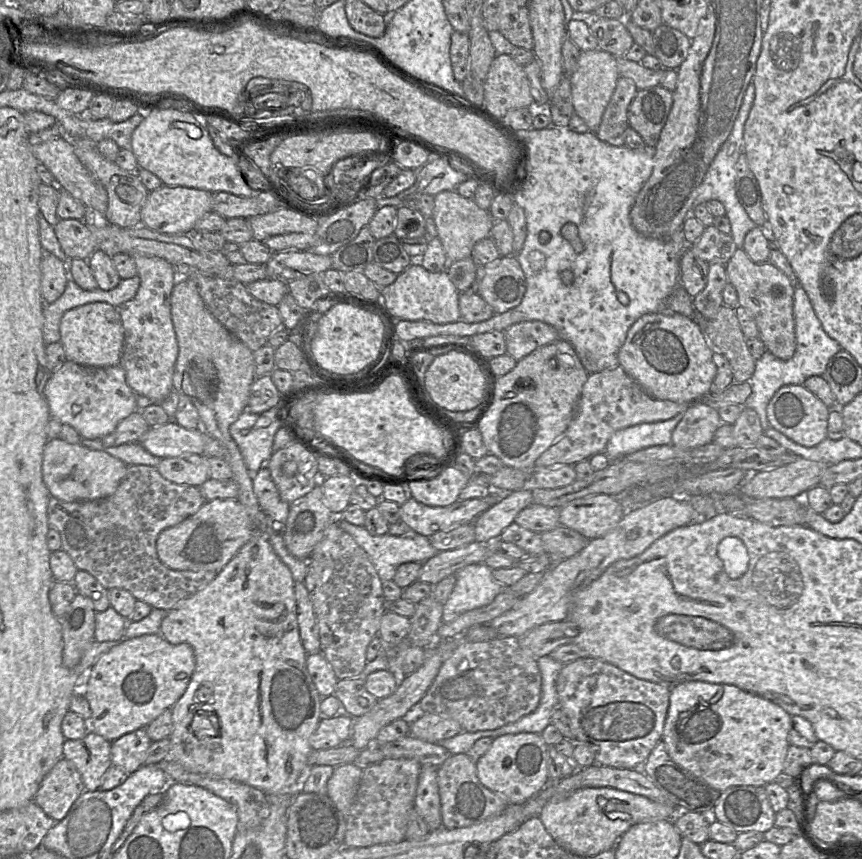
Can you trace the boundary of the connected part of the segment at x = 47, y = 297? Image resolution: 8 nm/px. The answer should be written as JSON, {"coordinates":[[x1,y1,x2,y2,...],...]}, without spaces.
{"coordinates":[[43,252,41,261,41,293,45,304,55,302,70,279,68,266,55,255]]}

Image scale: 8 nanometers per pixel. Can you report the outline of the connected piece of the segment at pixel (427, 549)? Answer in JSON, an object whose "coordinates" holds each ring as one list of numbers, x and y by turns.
{"coordinates":[[337,518,337,523,367,553,382,582,392,580,400,565,408,562,422,564,438,553,429,538,420,534,372,535,364,526,345,519]]}

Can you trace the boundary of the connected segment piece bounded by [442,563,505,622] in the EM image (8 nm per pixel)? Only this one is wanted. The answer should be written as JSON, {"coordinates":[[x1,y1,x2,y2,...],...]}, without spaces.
{"coordinates":[[477,563,465,566,454,574,456,583,448,600,443,605,442,622,451,622,467,611,490,604,505,589,494,578,492,571,485,563]]}

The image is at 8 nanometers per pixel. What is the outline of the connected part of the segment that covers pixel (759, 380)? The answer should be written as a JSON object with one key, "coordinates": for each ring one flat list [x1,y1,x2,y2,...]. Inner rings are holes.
{"coordinates":[[795,286,793,314,796,335,795,354,791,359,784,361,769,351,765,351,763,356,756,360,755,371,749,381,752,392,745,406,753,409,759,415,763,431,771,427,767,419,767,407,774,394,783,386,803,385,812,376,822,376,830,359,842,349,839,343,824,331,807,293,801,286]]}

